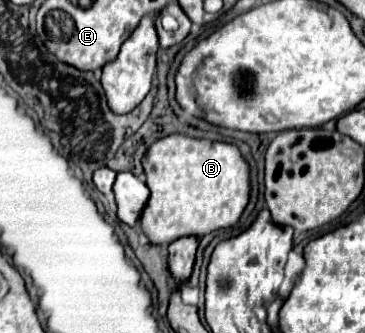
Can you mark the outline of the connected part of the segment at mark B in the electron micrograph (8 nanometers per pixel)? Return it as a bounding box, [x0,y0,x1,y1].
[142,135,250,245]

